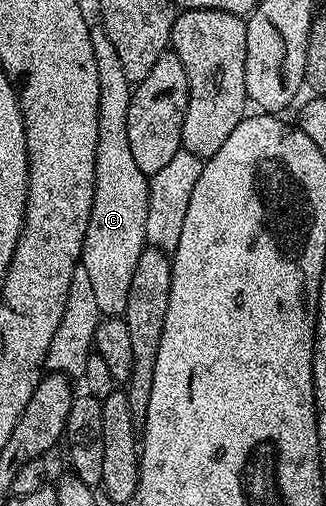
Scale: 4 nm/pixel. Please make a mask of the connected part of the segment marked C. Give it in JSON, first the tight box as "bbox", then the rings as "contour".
{"bbox":[80,26,150,317],"contour":[[[90,26],[89,36],[95,49],[95,61],[99,65],[99,137],[95,149],[95,197],[91,205],[91,221],[87,221],[87,233],[83,237],[80,265],[87,269],[91,277],[92,290],[102,316],[121,317],[127,309],[127,293],[131,293],[135,265],[147,246],[145,234],[150,176],[145,175],[139,165],[135,165],[135,157],[131,154],[131,144],[127,137],[127,105],[131,105],[133,92],[127,73],[123,73],[123,64],[119,62],[119,53],[115,53],[115,45],[111,45],[111,37],[107,37],[104,27]]]}

